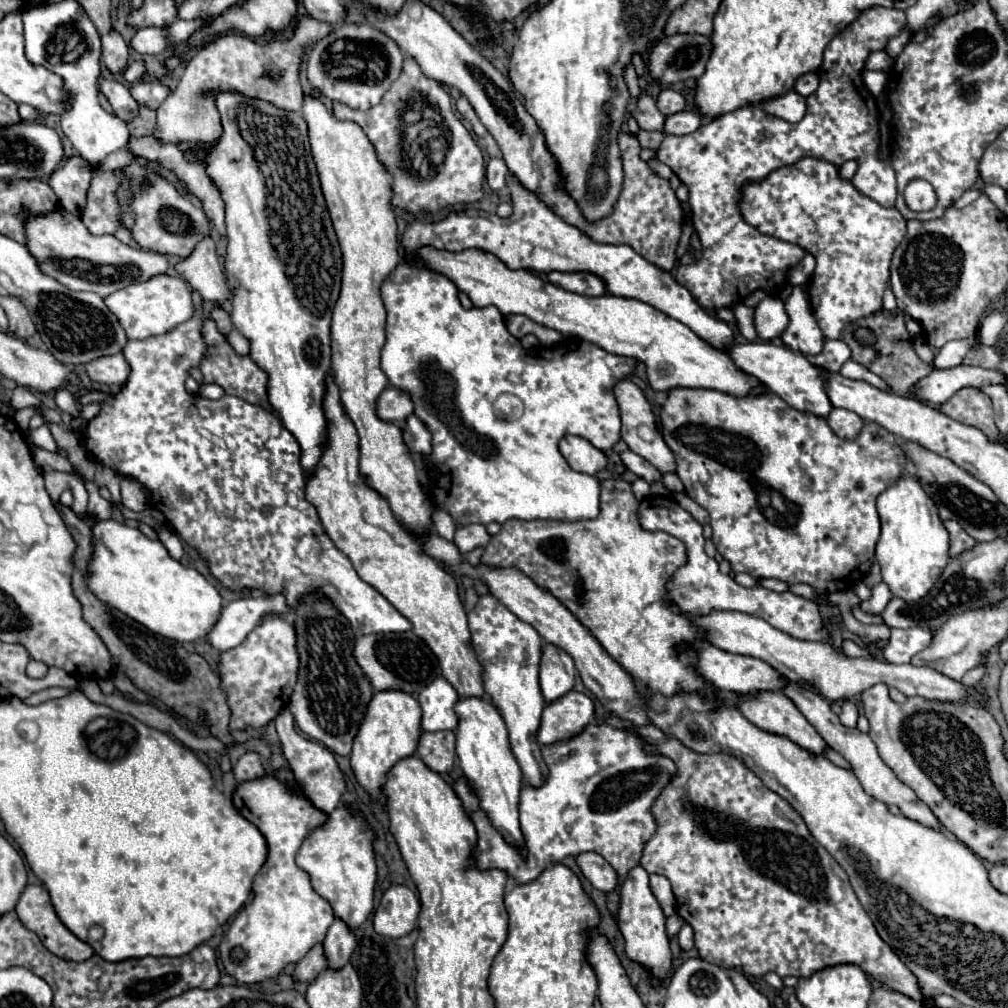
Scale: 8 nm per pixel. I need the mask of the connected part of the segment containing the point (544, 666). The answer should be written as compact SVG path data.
M547 645L541 661L541 693L545 703L553 703L573 689L575 683L575 665L573 659L559 647Z

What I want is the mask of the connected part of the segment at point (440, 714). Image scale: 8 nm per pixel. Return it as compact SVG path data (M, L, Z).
M439 677L439 681L433 681L419 693L417 701L423 709L423 731L435 733L457 729L459 719L453 707L459 701L459 695L449 681Z

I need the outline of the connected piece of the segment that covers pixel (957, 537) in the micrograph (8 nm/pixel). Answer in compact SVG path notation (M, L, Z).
M945 521L945 527L951 535L951 549L949 555L957 557L967 549L973 549L977 545L977 541L973 537L967 537L967 533L963 533L963 529L959 529L959 525L955 525L955 521Z

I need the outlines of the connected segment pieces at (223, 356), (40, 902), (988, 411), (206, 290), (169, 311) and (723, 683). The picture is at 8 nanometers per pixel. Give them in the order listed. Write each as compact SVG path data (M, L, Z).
M207 319L205 325L203 325L203 337L209 345L209 351L207 351L207 357L203 359L203 365L201 365L201 373L205 375L205 383L217 383L219 387L225 389L227 395L235 395L235 397L241 397L243 401L247 403L253 403L253 405L263 405L265 409L271 411L271 405L267 405L267 377L263 377L263 371L251 361L251 357L239 357L231 345L225 341L225 337L219 333L217 325L213 319Z
M29 885L29 887L23 891L23 895L21 895L19 905L17 905L15 911L17 911L19 919L23 921L23 925L25 925L27 929L31 929L33 933L37 933L37 937L43 941L43 945L45 945L51 953L55 953L57 957L63 957L63 959L69 959L69 961L85 961L85 959L89 959L89 957L95 953L89 943L77 939L77 937L59 921L59 917L57 917L57 913L55 913L53 905L51 905L51 899L49 899L49 893L47 893L45 887Z
M963 389L963 393L955 393L947 405L941 405L939 411L947 413L951 419L983 429L991 441L997 441L999 429L993 421L993 405L991 399L985 393L979 393L977 389Z
M211 237L201 241L195 247L195 253L175 265L175 269L189 281L195 291L201 293L205 301L211 301L217 307L233 297L233 287L229 285L225 269L217 259L215 241Z
M171 275L151 277L151 281L129 285L127 289L121 289L119 293L107 297L105 305L111 309L111 313L115 313L129 339L147 339L147 337L163 335L193 317L191 289L183 279Z
M697 641L695 649L699 651L699 661L697 661L697 669L721 691L731 691L737 695L745 695L745 693L759 693L759 691L783 691L787 685L787 677L781 675L779 671L775 671L771 665L767 665L765 661L753 659L753 657L739 657L727 651L717 649L715 645L709 645L705 641Z

